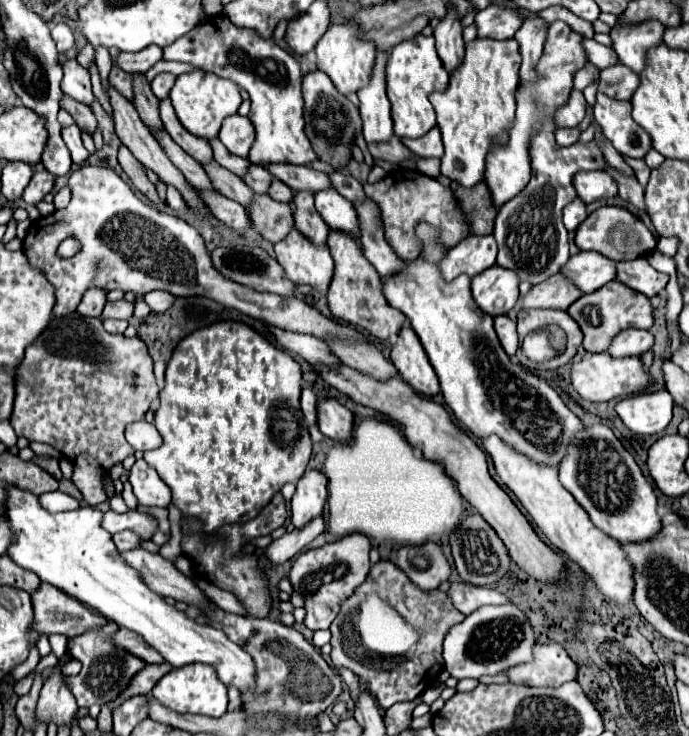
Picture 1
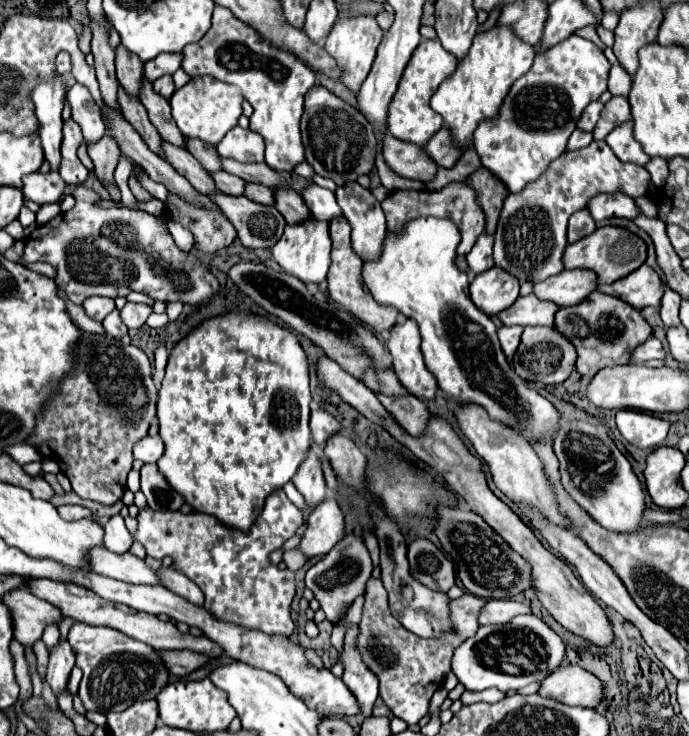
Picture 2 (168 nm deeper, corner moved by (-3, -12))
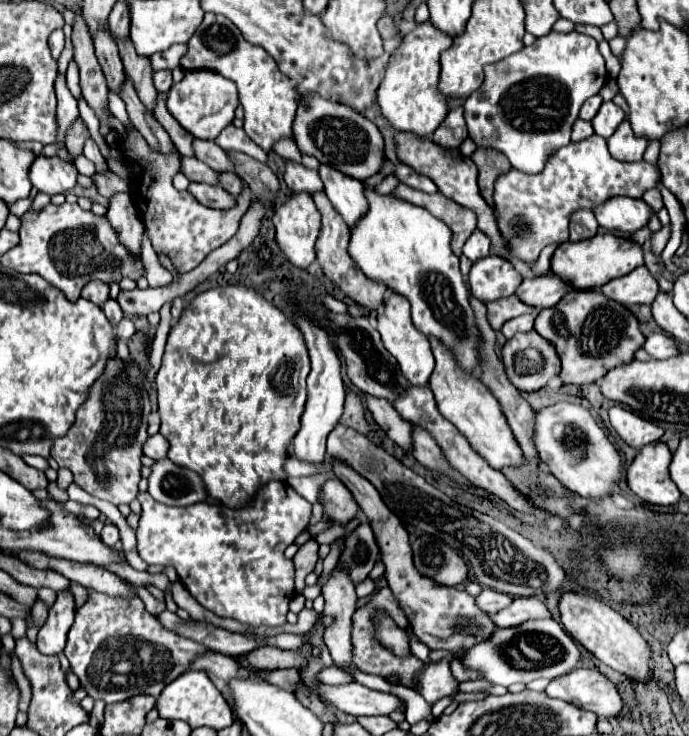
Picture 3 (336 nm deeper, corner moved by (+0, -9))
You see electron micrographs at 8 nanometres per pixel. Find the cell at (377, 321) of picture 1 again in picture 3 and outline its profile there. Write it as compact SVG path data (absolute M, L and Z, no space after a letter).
M317 193L317 197L313 197L313 199L315 199L315 205L317 205L317 209L319 209L321 217L323 217L321 237L317 239L315 249L317 249L317 261L319 261L319 265L321 265L323 273L325 273L325 277L327 277L337 289L341 289L347 297L351 297L355 303L359 303L361 307L371 309L371 311L377 311L377 309L383 307L383 303L385 303L385 293L387 293L385 285L377 285L377 283L369 281L369 279L361 273L361 269L357 269L357 265L353 263L353 259L349 257L347 247L349 247L349 239L351 239L351 229L345 225L345 221L341 221L341 215L335 213L331 201L329 201L323 193Z

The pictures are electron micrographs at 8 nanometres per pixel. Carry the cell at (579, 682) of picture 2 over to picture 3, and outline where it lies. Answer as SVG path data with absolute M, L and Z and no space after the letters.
M573 669L553 679L545 693L563 699L579 709L593 711L599 717L615 717L621 711L621 697L617 687L597 669Z

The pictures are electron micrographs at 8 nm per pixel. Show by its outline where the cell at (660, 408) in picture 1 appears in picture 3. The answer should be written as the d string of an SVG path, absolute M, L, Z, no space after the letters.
M619 405L609 409L609 419L611 419L611 425L617 431L617 435L627 445L631 445L635 449L641 449L643 445L655 443L663 435L663 429L655 422L647 421L633 411L627 411Z

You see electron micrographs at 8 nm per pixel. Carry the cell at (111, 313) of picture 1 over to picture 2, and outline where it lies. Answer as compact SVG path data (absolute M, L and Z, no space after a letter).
M126 302L126 306L120 310L122 322L128 328L140 328L140 326L144 326L144 322L146 322L146 318L150 314L152 314L152 306L150 304L132 304L132 302Z

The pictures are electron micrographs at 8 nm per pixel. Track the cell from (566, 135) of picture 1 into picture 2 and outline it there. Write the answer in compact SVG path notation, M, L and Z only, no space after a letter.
M578 128L572 132L570 140L568 140L568 150L578 150L578 148L584 148L592 142L592 132L580 132Z

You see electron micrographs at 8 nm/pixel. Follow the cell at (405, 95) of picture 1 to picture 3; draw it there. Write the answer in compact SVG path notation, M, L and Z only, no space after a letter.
M421 23L405 35L401 49L397 49L389 61L385 77L377 91L377 105L381 115L389 121L395 131L409 131L417 137L431 137L447 115L445 97L437 93L439 81L439 57L453 45L453 39L433 25Z

